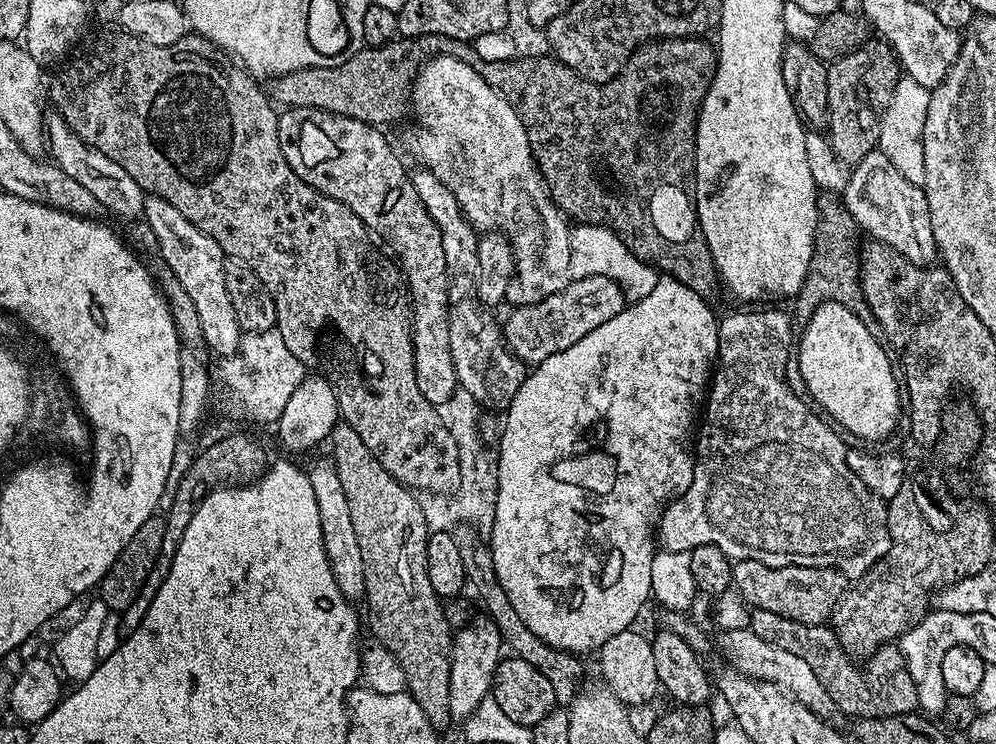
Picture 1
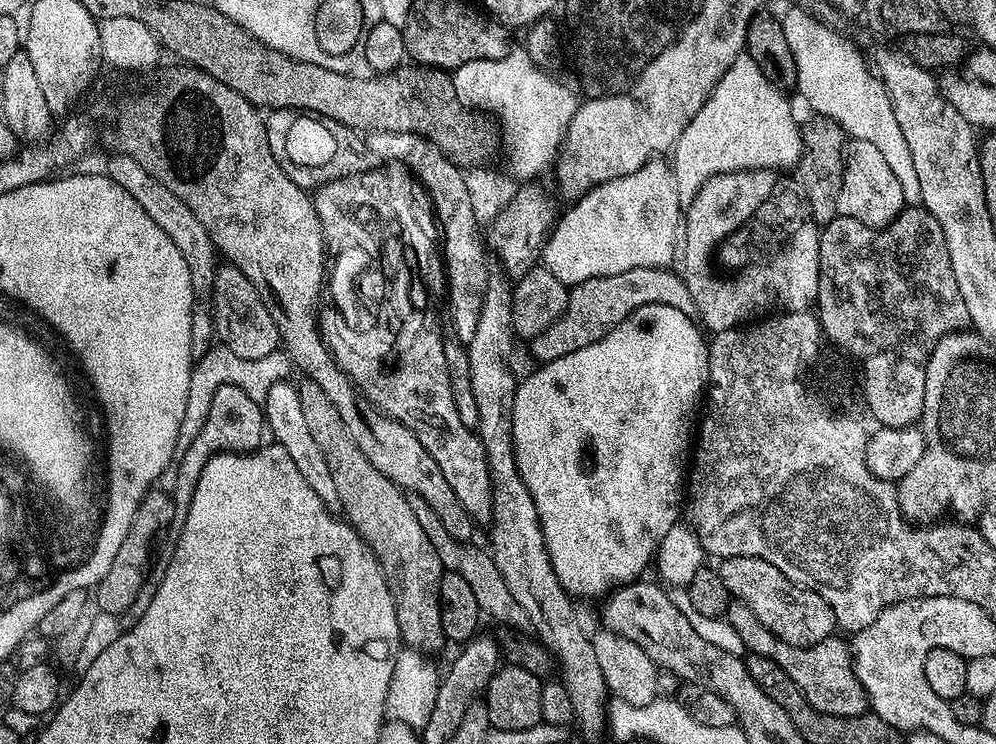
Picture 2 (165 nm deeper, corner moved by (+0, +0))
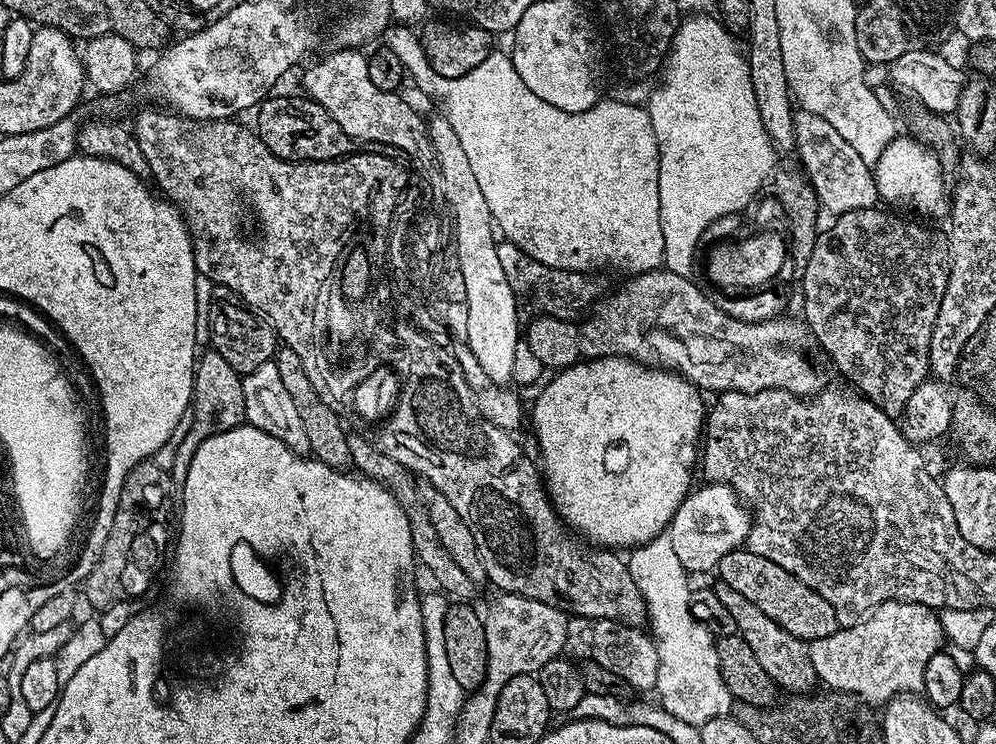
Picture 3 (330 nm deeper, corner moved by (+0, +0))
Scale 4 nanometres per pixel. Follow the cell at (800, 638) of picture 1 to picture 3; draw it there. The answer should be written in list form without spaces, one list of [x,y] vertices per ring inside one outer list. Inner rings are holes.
[[[720,582],[715,585],[714,591],[718,594],[718,599],[726,605],[726,610],[730,610],[730,615],[734,617],[738,635],[754,650],[759,664],[780,690],[785,693],[788,691],[788,694],[808,694],[817,687],[814,662],[810,660],[810,650],[805,641],[782,630],[782,626],[778,626],[774,618],[766,618],[766,614],[762,614],[762,610],[758,610],[758,606],[754,606],[754,602],[748,601],[743,594],[738,594],[734,586]]]

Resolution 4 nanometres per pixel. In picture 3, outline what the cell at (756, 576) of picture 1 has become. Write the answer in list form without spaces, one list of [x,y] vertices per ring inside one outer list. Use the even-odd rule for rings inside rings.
[[[741,546],[736,551],[726,554],[726,558],[719,562],[719,572],[719,579],[723,583],[734,586],[738,594],[743,594],[748,601],[754,602],[754,606],[758,606],[758,610],[762,610],[766,618],[774,618],[774,622],[778,622],[782,630],[794,634],[794,638],[805,642],[821,640],[830,638],[830,634],[834,634],[840,628],[834,606],[830,606],[830,602],[826,602],[822,594],[810,590],[806,582],[782,570],[778,562],[749,552],[747,547]]]

